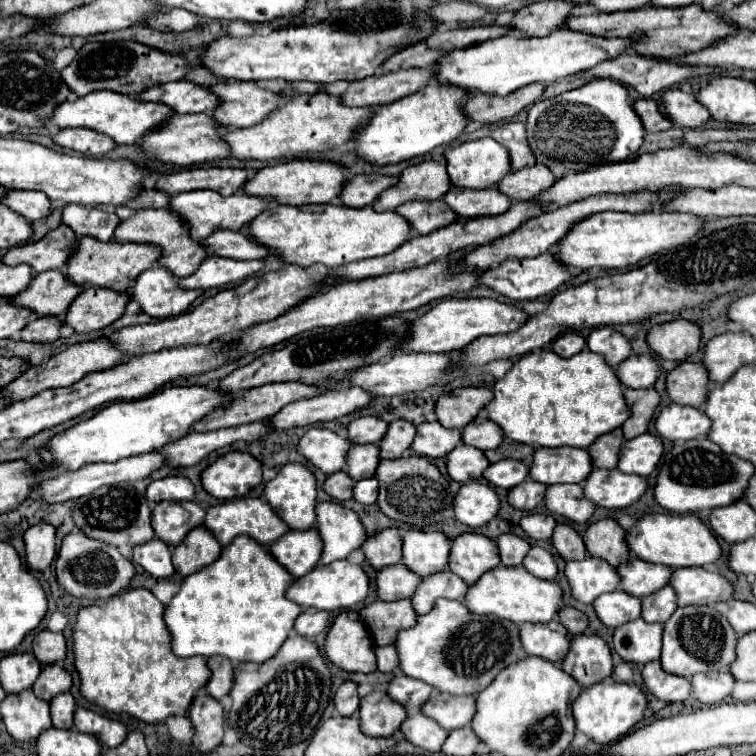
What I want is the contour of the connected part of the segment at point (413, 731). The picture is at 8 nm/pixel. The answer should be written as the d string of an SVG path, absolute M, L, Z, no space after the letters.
M415 714L415 716L407 718L401 724L401 732L413 746L417 746L421 750L427 750L431 754L441 750L445 738L449 734L437 722L433 722L431 718L427 718L423 714Z

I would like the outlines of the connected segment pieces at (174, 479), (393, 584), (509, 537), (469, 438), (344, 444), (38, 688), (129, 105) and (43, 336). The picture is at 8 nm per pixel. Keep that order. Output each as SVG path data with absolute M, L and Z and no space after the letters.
M167 476L161 480L155 480L147 486L145 498L149 502L163 502L163 500L193 500L195 488L193 484L183 476Z
M387 566L377 570L375 576L375 588L377 588L377 598L379 600L403 600L413 596L417 584L421 582L421 576L413 574L405 566Z
M501 534L497 538L497 546L499 546L499 556L503 566L519 566L531 548L523 538L515 534Z
M479 414L461 430L461 442L485 452L497 448L503 442L503 432L497 428L497 424L487 420L485 414Z
M311 428L297 444L297 452L325 474L339 472L345 466L345 454L351 448L347 438L337 436L327 428Z
M59 664L43 666L41 676L33 684L35 696L47 702L61 692L69 692L69 688L71 688L71 674L65 672Z
M91 92L81 98L73 98L57 106L53 116L45 120L47 128L91 128L101 134L111 136L117 144L135 144L145 136L145 132L151 132L153 128L161 126L173 110L167 104L161 102L143 102L133 96L125 96L119 92Z
M41 316L33 318L23 330L21 330L21 340L27 342L55 342L61 336L63 328L63 318L59 316Z

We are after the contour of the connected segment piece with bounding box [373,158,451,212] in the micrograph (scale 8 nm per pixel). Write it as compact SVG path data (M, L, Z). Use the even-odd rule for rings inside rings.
M445 158L425 160L405 168L399 176L399 182L387 192L383 192L381 200L377 200L373 208L377 208L377 212L383 212L383 210L395 210L397 206L409 200L431 202L431 200L443 198L449 190L451 190L451 184L447 176Z

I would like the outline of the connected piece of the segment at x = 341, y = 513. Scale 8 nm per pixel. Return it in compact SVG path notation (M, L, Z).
M319 502L315 506L317 532L323 540L319 564L331 564L347 558L353 550L361 548L367 534L357 514L335 502Z

